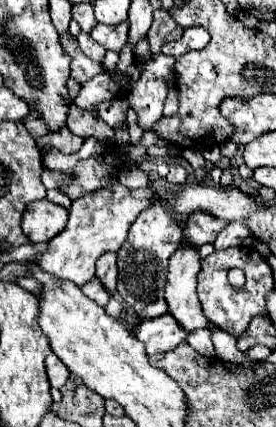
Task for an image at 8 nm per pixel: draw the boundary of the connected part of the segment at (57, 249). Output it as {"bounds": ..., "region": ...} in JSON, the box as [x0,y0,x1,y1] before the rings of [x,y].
{"bounds":[34,184,154,286],"region":[[[120,184],[112,186],[110,190],[98,190],[94,194],[86,194],[72,202],[70,220],[66,228],[50,240],[48,250],[34,258],[36,266],[42,266],[44,272],[60,278],[70,280],[76,286],[86,284],[96,272],[96,260],[106,252],[118,252],[126,240],[126,232],[134,218],[152,204],[154,192],[150,188],[128,190]]]}

